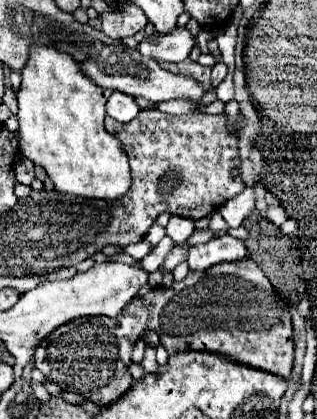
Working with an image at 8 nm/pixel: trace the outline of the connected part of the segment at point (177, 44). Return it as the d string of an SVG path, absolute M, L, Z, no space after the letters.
M148 23L146 37L140 41L138 51L156 61L184 61L194 47L194 41L186 27L172 29L170 33L156 33L156 29Z

